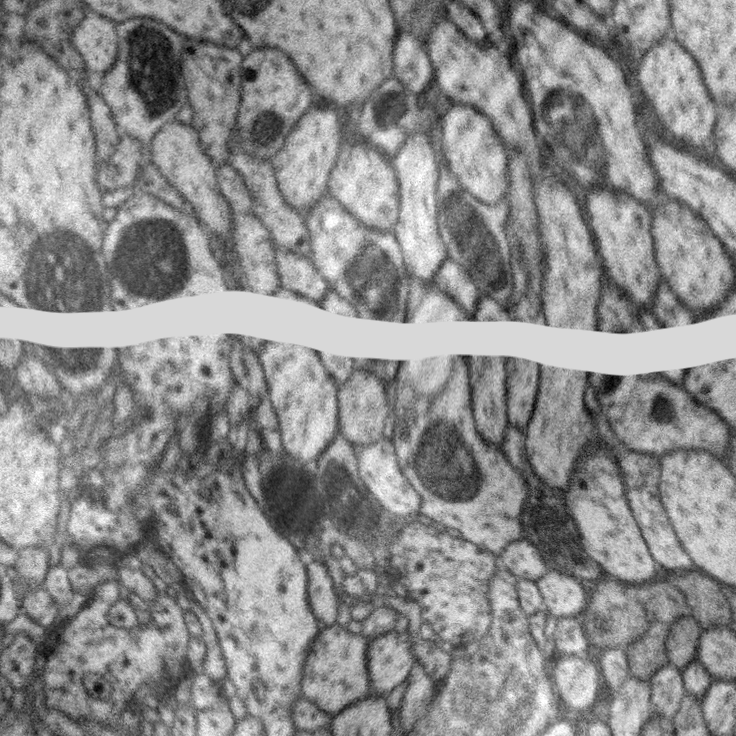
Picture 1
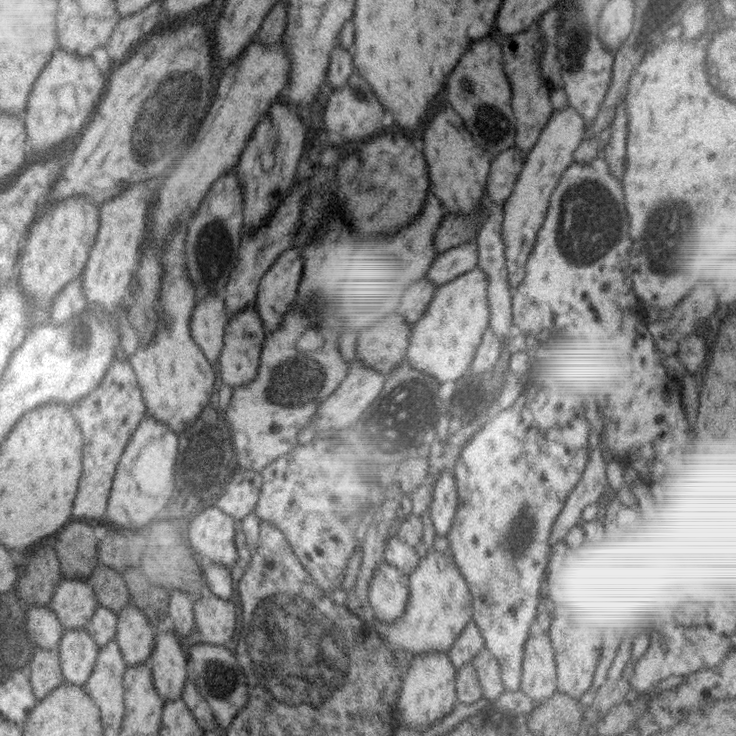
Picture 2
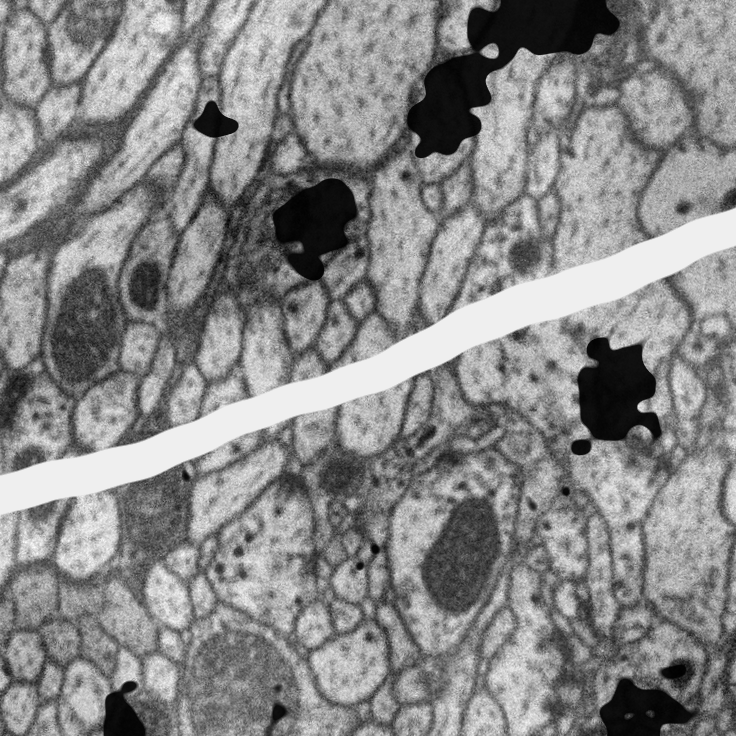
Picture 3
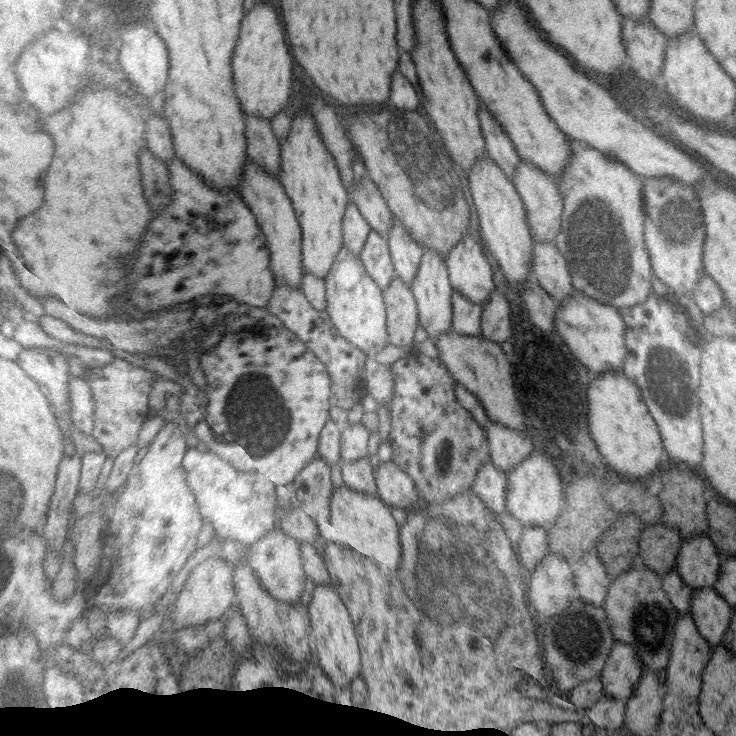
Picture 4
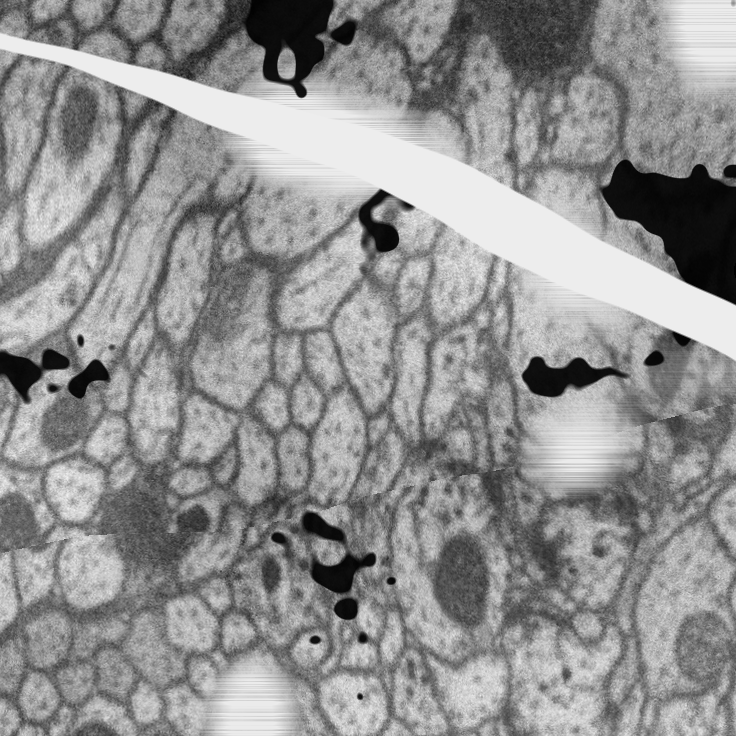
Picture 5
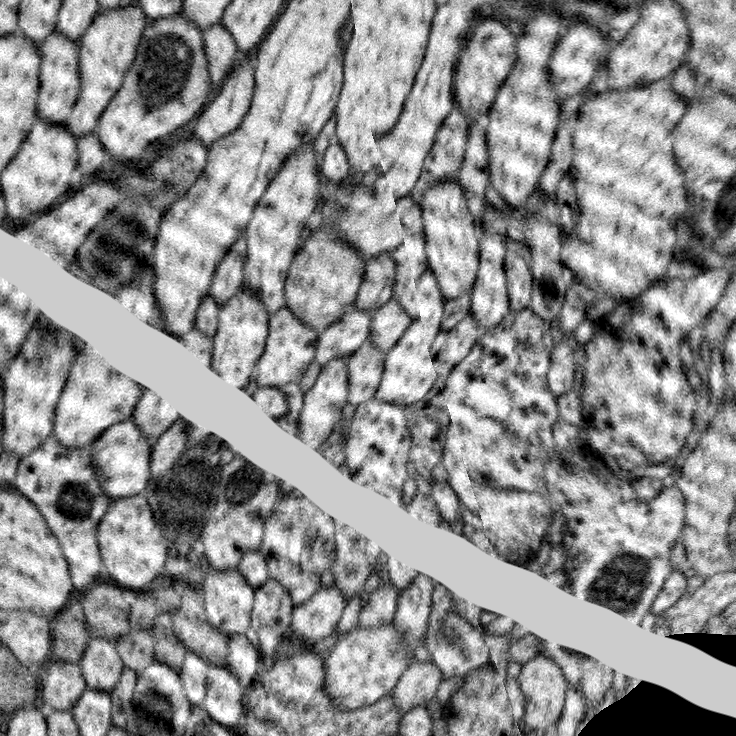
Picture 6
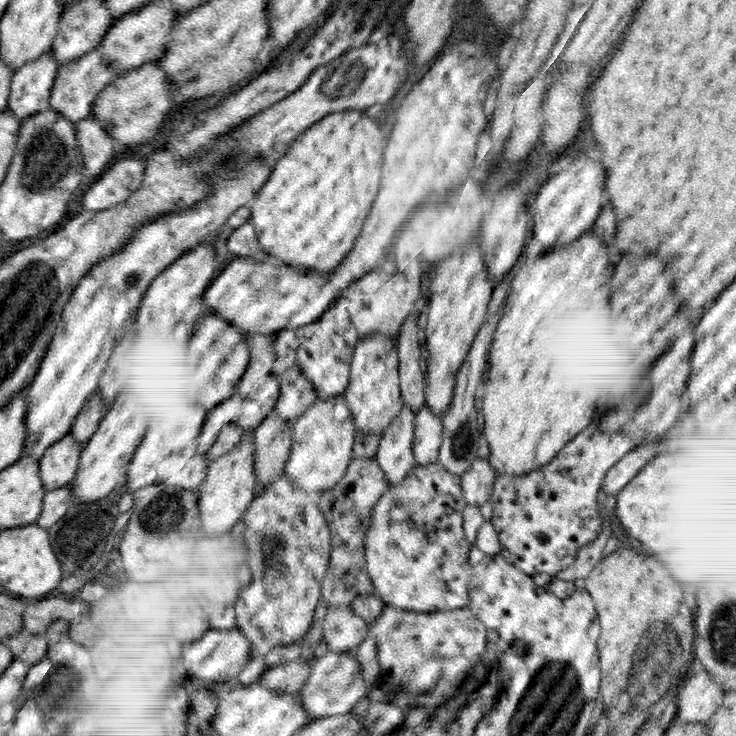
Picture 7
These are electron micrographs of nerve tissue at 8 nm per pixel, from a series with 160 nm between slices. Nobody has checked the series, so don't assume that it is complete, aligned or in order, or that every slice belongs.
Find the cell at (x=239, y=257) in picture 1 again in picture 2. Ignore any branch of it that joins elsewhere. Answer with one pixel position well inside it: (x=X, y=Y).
(x=492, y=250)

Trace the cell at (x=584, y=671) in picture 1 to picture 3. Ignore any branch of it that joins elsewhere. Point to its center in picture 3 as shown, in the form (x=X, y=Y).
(x=162, y=677)

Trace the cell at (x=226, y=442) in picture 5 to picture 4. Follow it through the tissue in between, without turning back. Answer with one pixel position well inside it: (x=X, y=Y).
(x=469, y=273)

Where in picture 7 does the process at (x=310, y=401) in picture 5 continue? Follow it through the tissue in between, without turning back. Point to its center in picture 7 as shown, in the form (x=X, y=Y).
(x=296, y=391)

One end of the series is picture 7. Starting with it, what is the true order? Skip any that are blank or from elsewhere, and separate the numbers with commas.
7, 6, 5, 4, 3, 2, 1

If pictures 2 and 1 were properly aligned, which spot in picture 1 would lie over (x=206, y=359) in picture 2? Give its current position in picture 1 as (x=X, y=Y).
(x=534, y=435)

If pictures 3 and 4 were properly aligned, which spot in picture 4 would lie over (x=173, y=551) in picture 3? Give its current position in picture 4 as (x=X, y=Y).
(x=518, y=426)

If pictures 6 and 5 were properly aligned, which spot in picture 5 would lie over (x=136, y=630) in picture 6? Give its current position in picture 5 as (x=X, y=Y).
(x=75, y=669)

